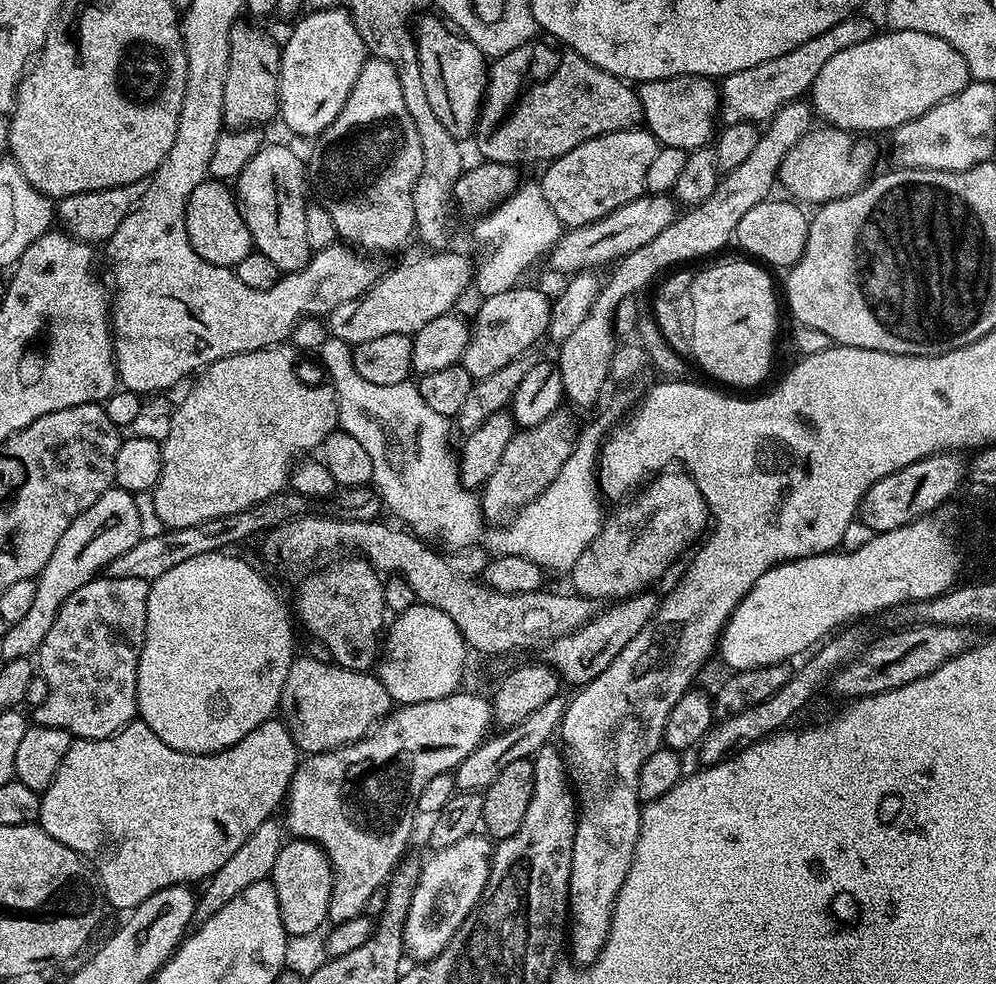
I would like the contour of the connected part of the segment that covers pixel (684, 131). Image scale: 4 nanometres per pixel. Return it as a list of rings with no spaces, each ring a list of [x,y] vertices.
[[[675,76],[645,80],[639,85],[638,93],[644,115],[643,127],[652,133],[657,145],[691,150],[703,148],[713,139],[718,128],[720,93],[709,77]]]

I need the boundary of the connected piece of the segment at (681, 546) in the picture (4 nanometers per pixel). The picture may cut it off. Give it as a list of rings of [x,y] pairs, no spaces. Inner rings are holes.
[[[668,471],[653,475],[631,499],[613,507],[616,509],[612,517],[601,523],[599,534],[582,550],[570,573],[576,587],[573,589],[579,595],[597,602],[631,598],[652,586],[688,547],[691,549],[705,535],[710,513],[702,490],[687,472]]]

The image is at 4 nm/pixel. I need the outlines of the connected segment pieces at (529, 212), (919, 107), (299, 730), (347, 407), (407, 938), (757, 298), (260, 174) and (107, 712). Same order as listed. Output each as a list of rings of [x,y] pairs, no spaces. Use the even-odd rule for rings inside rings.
[[[538,182],[521,183],[511,196],[483,218],[477,219],[475,224],[476,240],[484,247],[484,260],[475,261],[474,288],[484,298],[517,287],[532,264],[543,261],[562,235],[558,214],[550,210],[550,202],[546,202],[546,194],[542,194],[542,186]]]
[[[884,30],[881,36],[880,33],[874,34],[866,42],[858,42],[858,46],[850,46],[850,50],[842,50],[839,54],[834,54],[834,58],[830,58],[830,62],[826,62],[826,66],[822,66],[822,70],[818,70],[818,78],[814,78],[810,93],[810,103],[815,115],[819,119],[821,116],[824,119],[821,121],[825,125],[839,128],[841,132],[851,132],[853,134],[868,134],[864,132],[882,132],[884,130],[886,132],[897,128],[900,124],[910,122],[922,114],[926,114],[926,110],[938,106],[938,102],[958,94],[969,82],[970,77],[966,66],[966,58],[962,58],[962,54],[958,54],[958,50],[954,50],[954,46],[950,46],[950,42],[942,42],[942,38],[934,38],[934,34],[922,34],[918,30],[902,30],[901,32]]]
[[[306,654],[295,657],[282,686],[279,719],[284,721],[290,738],[301,753],[329,752],[361,740],[374,725],[392,711],[394,702],[386,694],[379,675],[371,671],[355,672],[333,662],[318,662]]]
[[[329,338],[324,341],[323,346],[318,350],[318,357],[324,363],[324,368],[328,371],[327,379],[330,381],[332,388],[336,391],[336,415],[338,417],[339,427],[346,434],[350,434],[350,438],[355,438],[356,441],[362,446],[362,450],[366,450],[366,454],[370,454],[370,462],[374,466],[374,474],[372,475],[372,484],[377,492],[380,494],[380,498],[385,509],[388,508],[397,516],[399,523],[403,525],[405,529],[415,529],[415,524],[419,522],[420,516],[416,511],[419,510],[420,504],[424,504],[424,532],[425,537],[428,536],[441,536],[446,543],[452,548],[468,548],[476,539],[480,536],[480,524],[482,525],[482,513],[480,510],[480,498],[479,495],[473,489],[464,488],[460,481],[460,469],[458,467],[457,457],[448,449],[448,424],[450,428],[449,417],[436,413],[428,405],[428,403],[422,399],[419,387],[415,383],[405,382],[398,386],[374,386],[374,382],[366,382],[366,378],[361,378],[359,374],[354,370],[354,358],[352,357],[353,345],[342,342],[335,338]]]
[[[473,834],[454,842],[454,846],[435,849],[432,857],[425,862],[424,868],[419,869],[416,877],[416,889],[410,902],[410,910],[404,919],[404,946],[409,957],[413,961],[423,962],[432,960],[438,954],[442,954],[444,947],[454,938],[458,926],[462,926],[464,919],[474,910],[474,906],[480,900],[484,887],[488,881],[488,866],[492,862],[492,850],[494,844],[487,835]]]
[[[748,258],[740,259],[744,260],[712,264],[693,275],[690,310],[694,318],[694,338],[690,356],[700,363],[706,375],[736,388],[752,388],[762,383],[772,368],[778,292],[772,289],[767,267]]]
[[[265,143],[246,162],[244,169],[234,180],[236,202],[250,230],[253,249],[266,254],[266,258],[270,258],[270,262],[274,262],[274,266],[278,266],[281,273],[302,270],[308,265],[310,259],[310,249],[306,242],[306,210],[309,201],[304,200],[304,188],[306,192],[305,161],[303,159],[300,161],[284,144]]]
[[[99,575],[86,582],[58,610],[54,626],[38,653],[38,672],[46,678],[48,693],[46,702],[35,705],[35,719],[42,726],[58,726],[73,738],[101,740],[120,732],[127,724],[137,719],[138,709],[138,662],[146,634],[146,606],[148,605],[149,581],[142,578],[110,578]]]

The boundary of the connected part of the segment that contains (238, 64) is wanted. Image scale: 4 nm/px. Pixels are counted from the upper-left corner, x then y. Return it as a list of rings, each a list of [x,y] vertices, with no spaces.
[[[236,22],[230,30],[230,56],[226,66],[226,82],[222,86],[222,106],[224,122],[229,129],[244,130],[249,126],[260,126],[278,112],[280,99],[280,50],[281,45],[275,44],[266,33],[252,24]]]

